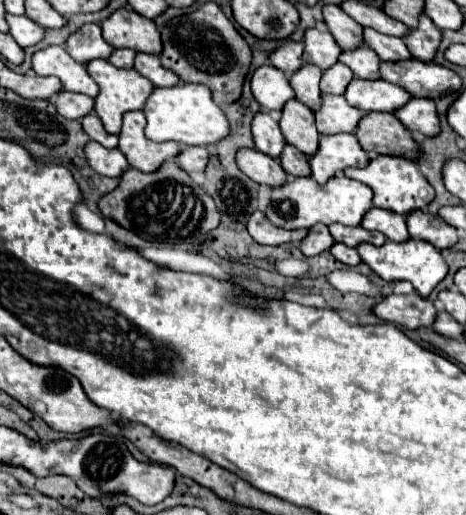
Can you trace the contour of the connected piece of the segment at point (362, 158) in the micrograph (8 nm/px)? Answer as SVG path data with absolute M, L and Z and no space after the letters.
M338 133L338 135L322 135L320 149L316 155L310 157L312 177L324 185L328 179L344 173L348 167L364 167L372 159L366 153L358 139L352 133Z

